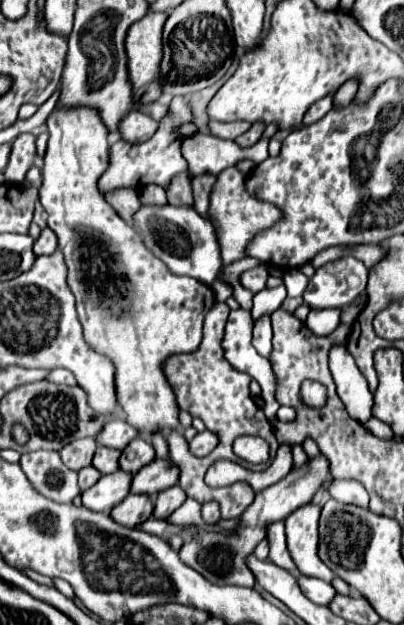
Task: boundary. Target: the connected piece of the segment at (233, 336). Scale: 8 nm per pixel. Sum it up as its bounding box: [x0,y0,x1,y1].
[224,309,280,421]

